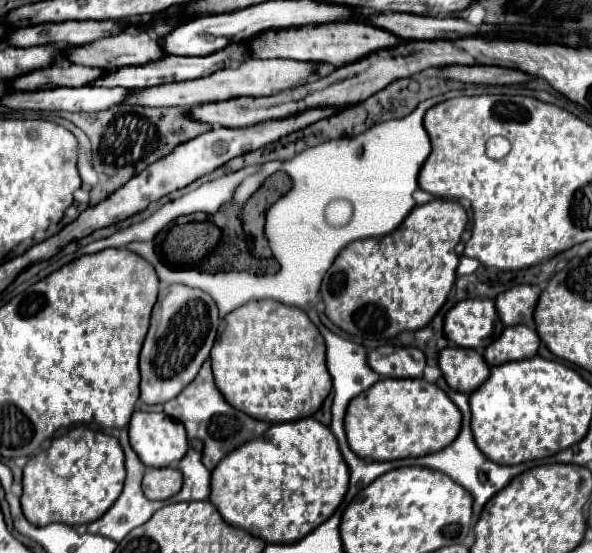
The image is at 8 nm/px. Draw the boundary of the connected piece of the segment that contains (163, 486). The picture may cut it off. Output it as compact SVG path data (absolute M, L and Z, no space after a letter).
M150 468L142 480L148 500L168 500L182 488L182 472L178 468Z

